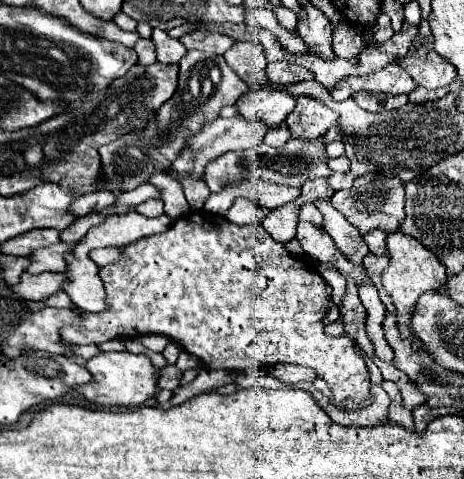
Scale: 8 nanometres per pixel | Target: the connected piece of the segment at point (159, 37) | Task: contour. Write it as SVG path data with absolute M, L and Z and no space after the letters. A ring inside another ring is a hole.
M153 28L151 42L155 46L157 62L161 62L161 64L177 64L185 56L185 52L187 52L185 46L179 40L171 38L167 32L157 30L157 28Z

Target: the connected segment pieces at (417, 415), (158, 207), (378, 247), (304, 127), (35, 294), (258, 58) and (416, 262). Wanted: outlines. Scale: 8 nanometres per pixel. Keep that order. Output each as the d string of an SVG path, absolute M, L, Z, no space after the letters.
M425 404L413 408L413 420L415 420L415 430L425 430L429 420L433 420L433 410Z
M155 198L155 200L147 200L143 204L139 204L135 208L135 212L143 214L143 216L161 216L163 214L163 200Z
M373 230L369 234L365 234L365 242L371 254L375 256L383 256L385 254L385 232L383 230Z
M301 98L297 100L295 110L287 116L285 124L293 138L299 140L315 140L325 134L337 122L337 112L325 108L317 100Z
M23 274L21 282L13 286L13 292L25 300L45 300L57 292L63 292L63 286L69 282L67 274Z
M235 42L225 54L223 54L225 62L229 64L229 68L245 82L249 84L265 84L269 82L265 76L265 54L261 50L261 46L255 44L245 44L245 42Z
M403 232L387 234L387 254L389 254L389 266L381 274L381 284L383 284L385 292L391 296L393 304L395 304L395 312L397 312L397 322L399 322L401 336L411 336L413 332L409 328L409 316L413 312L413 306L415 306L417 298L423 292L427 292L427 290L439 290L441 288L441 284L447 278L445 266L417 238L407 236Z

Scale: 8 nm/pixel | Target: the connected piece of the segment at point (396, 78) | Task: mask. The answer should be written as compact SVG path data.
M392 64L387 66L385 70L381 70L381 72L375 72L373 76L353 76L349 80L341 80L341 84L337 86L337 90L331 90L331 96L333 96L333 100L343 102L351 94L365 90L365 92L385 92L385 94L391 94L391 96L407 96L408 102L408 94L409 92L413 92L415 88L417 88L417 84L415 84L415 80L411 78L406 70L397 64Z

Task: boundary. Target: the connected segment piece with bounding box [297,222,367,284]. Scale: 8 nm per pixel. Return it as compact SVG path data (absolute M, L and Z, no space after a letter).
M297 224L297 240L305 254L321 264L333 264L339 270L343 270L343 276L351 276L357 284L361 284L363 278L367 278L367 272L363 266L351 264L333 244L331 236L325 232L317 232L317 228L311 228L311 224Z

